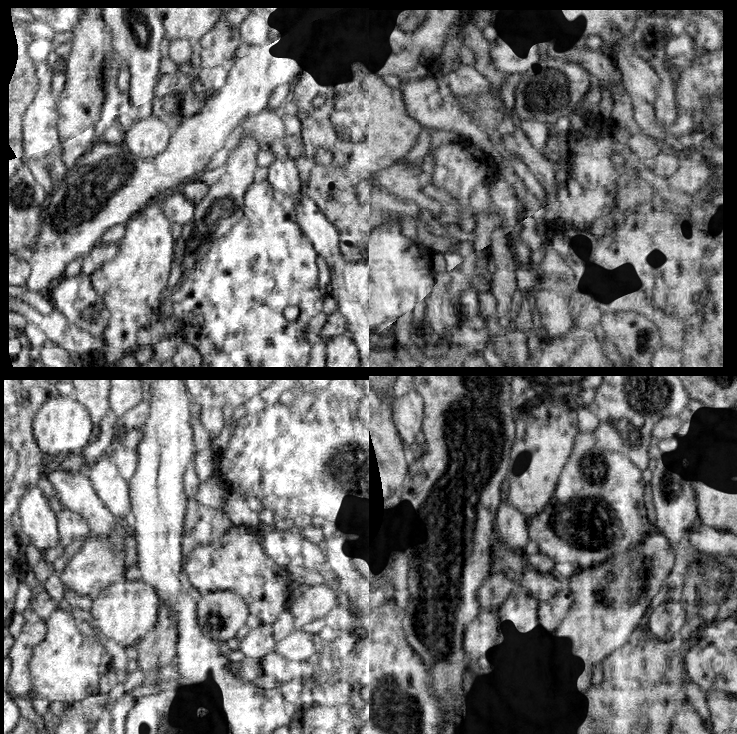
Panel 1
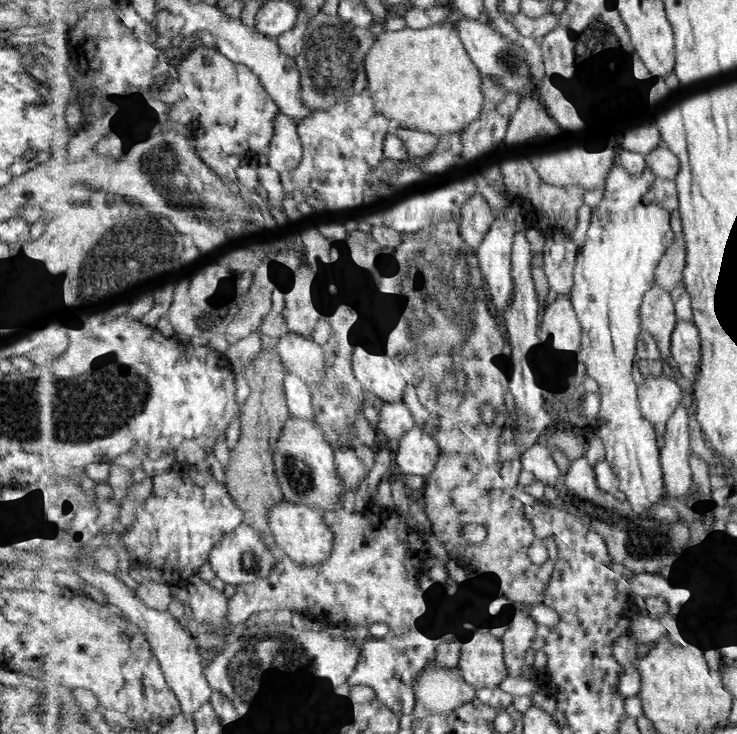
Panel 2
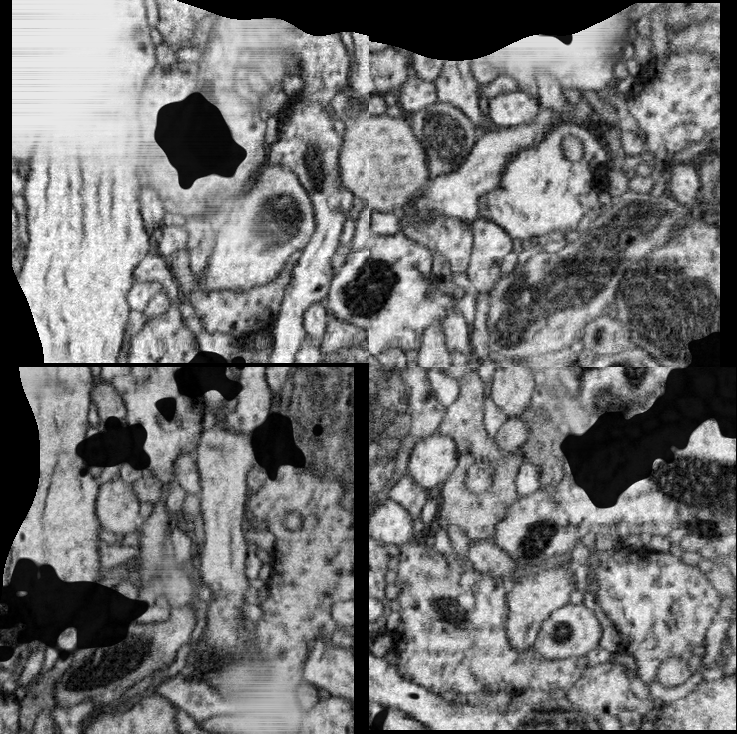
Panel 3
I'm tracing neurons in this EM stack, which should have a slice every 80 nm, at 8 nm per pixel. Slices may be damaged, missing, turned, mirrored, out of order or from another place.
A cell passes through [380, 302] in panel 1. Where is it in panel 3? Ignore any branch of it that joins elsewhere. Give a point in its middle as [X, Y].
[382, 294]

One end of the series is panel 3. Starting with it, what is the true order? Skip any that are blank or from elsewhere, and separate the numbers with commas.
3, 2, 1

